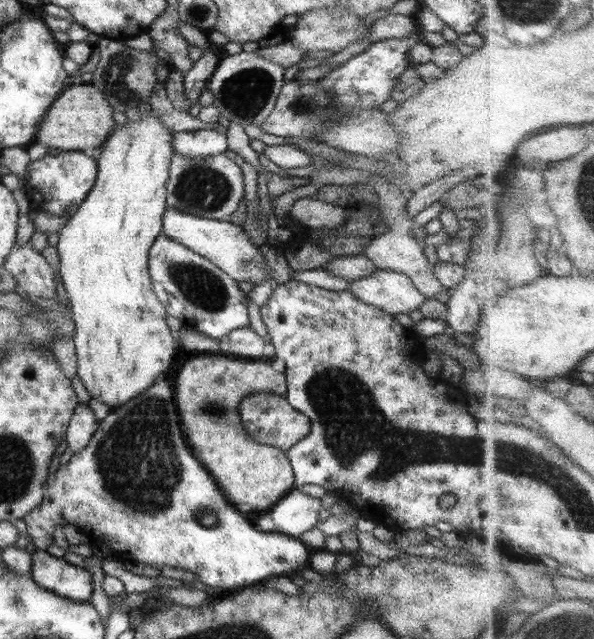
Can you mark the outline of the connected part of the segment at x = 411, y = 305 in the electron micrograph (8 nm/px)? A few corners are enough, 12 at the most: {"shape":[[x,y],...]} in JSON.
{"shape":[[386,269],[351,281],[358,300],[392,316],[426,300],[408,275]]}

